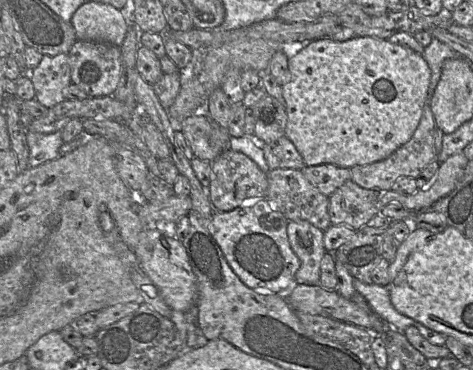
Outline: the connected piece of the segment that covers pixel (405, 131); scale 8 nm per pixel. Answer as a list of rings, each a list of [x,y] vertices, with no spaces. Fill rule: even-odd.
[[[363,36],[346,41],[335,41],[329,37],[315,39],[302,43],[293,52],[288,50],[287,56],[289,80],[282,86],[287,113],[285,136],[295,145],[306,166],[334,164],[342,168],[351,168],[356,165],[371,164],[386,159],[413,136],[422,117],[423,108],[428,101],[431,78],[431,70],[421,54],[409,47],[393,44],[388,39]]]

